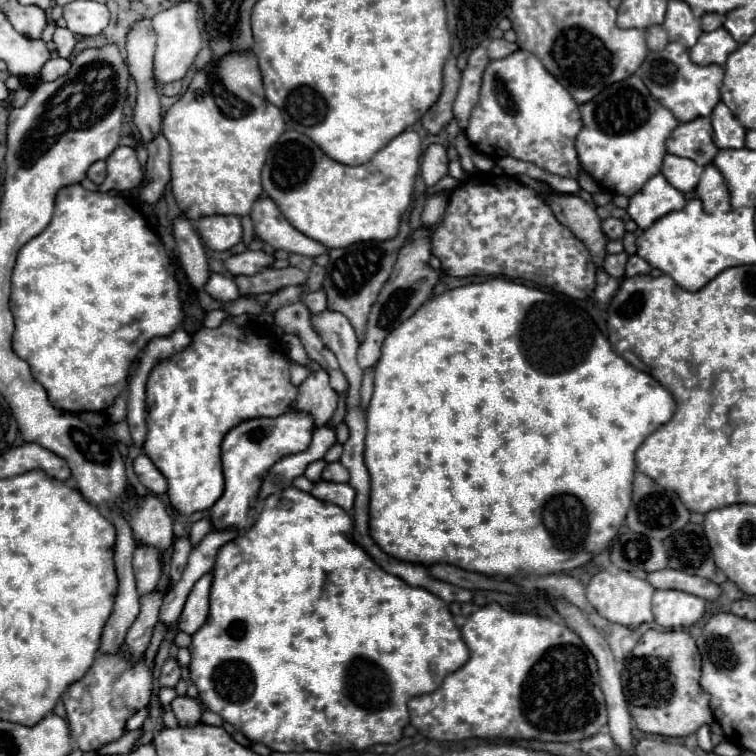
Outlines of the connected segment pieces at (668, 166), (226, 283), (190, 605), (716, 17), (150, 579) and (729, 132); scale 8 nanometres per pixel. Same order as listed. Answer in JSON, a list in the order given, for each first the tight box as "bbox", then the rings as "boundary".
[{"bbox":[661,155,703,193],"boundary":[[[665,155],[663,159],[663,169],[661,173],[667,177],[667,181],[679,189],[681,193],[693,191],[699,183],[699,177],[703,173],[703,167],[695,165],[695,161],[685,159],[685,157],[675,157],[675,155]]]},{"bbox":[205,273,241,303],"boundary":[[[211,273],[209,281],[205,285],[205,291],[221,303],[229,303],[229,301],[235,301],[235,299],[241,297],[235,281],[231,277],[225,277],[225,275],[219,275],[219,273]]]},{"bbox":[179,573,211,635],"boundary":[[[211,573],[203,575],[195,587],[191,589],[189,593],[189,599],[185,603],[185,609],[179,617],[179,631],[183,633],[189,633],[189,635],[195,635],[201,625],[207,621],[207,615],[209,615],[209,589],[211,589]]]},{"bbox":[701,13,725,31],"boundary":[[[707,13],[701,17],[701,27],[703,31],[715,31],[723,25],[725,21],[725,15],[719,15],[719,13]]]},{"bbox":[133,545,161,595],"boundary":[[[139,545],[133,555],[133,569],[135,569],[139,595],[153,593],[159,587],[161,565],[159,565],[159,551],[157,549]]]},{"bbox":[711,103,747,149],"boundary":[[[717,103],[711,113],[713,123],[713,141],[719,149],[741,149],[745,145],[747,129],[739,123],[739,119],[731,113],[725,103]]]}]

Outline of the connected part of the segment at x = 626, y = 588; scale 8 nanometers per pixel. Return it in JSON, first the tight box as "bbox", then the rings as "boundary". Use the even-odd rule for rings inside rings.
{"bbox":[587,571,655,629],"boundary":[[[619,571],[617,575],[611,573],[597,573],[591,577],[589,585],[587,585],[587,601],[595,607],[595,611],[605,617],[611,623],[619,623],[619,625],[627,625],[637,629],[641,623],[651,623],[653,621],[653,613],[651,613],[651,599],[653,599],[655,589],[643,581],[633,577],[627,571]]]}

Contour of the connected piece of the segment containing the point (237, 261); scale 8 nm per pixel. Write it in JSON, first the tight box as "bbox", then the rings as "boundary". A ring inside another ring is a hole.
{"bbox":[225,251,275,275],"boundary":[[[245,251],[241,255],[233,255],[225,261],[225,267],[233,273],[233,275],[255,275],[267,267],[271,267],[275,263],[275,253],[267,253],[267,251]]]}

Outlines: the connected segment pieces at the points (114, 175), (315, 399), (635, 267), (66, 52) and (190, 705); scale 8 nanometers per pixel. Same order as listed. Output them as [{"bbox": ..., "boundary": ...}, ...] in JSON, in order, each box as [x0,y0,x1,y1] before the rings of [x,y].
[{"bbox":[99,147,143,191],"boundary":[[[117,147],[107,157],[107,179],[99,185],[101,191],[131,191],[143,181],[143,167],[137,161],[133,147]]]},{"bbox":[295,369,339,427],"boundary":[[[325,369],[313,371],[301,385],[295,401],[297,411],[307,411],[315,419],[315,427],[325,425],[337,409],[339,393],[329,385],[329,373]]]},{"bbox":[625,255,651,277],"boundary":[[[631,255],[629,261],[627,261],[627,271],[625,271],[625,275],[627,275],[627,277],[635,277],[635,275],[641,275],[641,273],[651,273],[649,263],[643,261],[639,255]]]},{"bbox":[53,27,75,57],"boundary":[[[57,27],[53,33],[53,43],[59,57],[71,57],[75,51],[75,35],[67,27]]]},{"bbox":[171,697,203,727],"boundary":[[[177,697],[171,703],[171,709],[173,709],[181,727],[191,727],[201,721],[203,709],[199,709],[199,707],[201,707],[201,703],[195,699],[189,699],[189,697]]]}]

